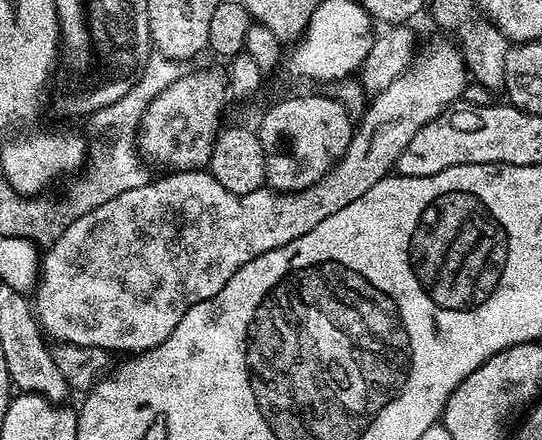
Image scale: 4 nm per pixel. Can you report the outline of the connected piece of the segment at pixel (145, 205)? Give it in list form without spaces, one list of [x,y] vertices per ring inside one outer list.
[[[450,42],[431,43],[422,54],[420,51],[414,57],[411,65],[399,76],[399,80],[394,80],[388,88],[383,88],[383,92],[372,95],[371,101],[365,107],[364,114],[360,115],[359,125],[354,129],[351,144],[347,144],[347,152],[343,152],[343,156],[336,162],[332,170],[318,182],[311,184],[311,188],[297,190],[294,194],[283,194],[268,188],[246,194],[236,194],[235,192],[227,192],[227,188],[223,188],[223,184],[219,184],[219,180],[215,180],[208,169],[178,170],[166,173],[166,178],[154,177],[142,187],[120,193],[113,200],[100,204],[94,210],[89,210],[85,216],[80,216],[59,236],[59,240],[55,240],[53,246],[44,251],[41,260],[41,276],[35,291],[35,297],[37,297],[37,302],[35,298],[35,313],[42,331],[48,337],[50,334],[54,338],[52,341],[57,344],[73,344],[110,352],[122,350],[122,355],[125,356],[141,354],[144,350],[153,350],[159,344],[163,344],[163,340],[167,340],[167,336],[171,336],[171,332],[175,332],[179,320],[183,320],[183,316],[187,316],[187,312],[191,308],[195,308],[195,304],[199,304],[203,300],[211,300],[217,295],[219,288],[223,288],[223,284],[227,284],[227,280],[231,280],[231,276],[235,276],[235,272],[239,272],[239,268],[243,268],[243,264],[255,260],[255,256],[263,256],[263,252],[278,250],[291,244],[291,240],[299,240],[299,236],[311,232],[311,228],[315,228],[315,224],[323,224],[323,220],[327,220],[327,216],[335,216],[335,212],[339,212],[339,208],[347,208],[347,204],[351,204],[351,200],[359,200],[359,196],[363,196],[363,192],[369,191],[370,188],[375,188],[375,184],[379,184],[379,180],[390,177],[391,171],[396,167],[399,152],[403,152],[403,148],[407,148],[407,144],[411,144],[415,132],[419,132],[419,128],[423,128],[423,124],[431,124],[431,120],[439,117],[446,108],[454,105],[464,95],[461,93],[465,90],[465,82],[467,83],[465,60],[460,45]]]

